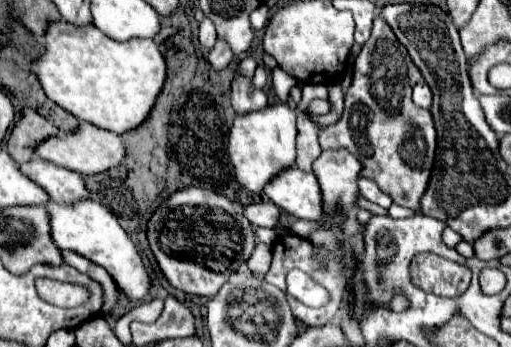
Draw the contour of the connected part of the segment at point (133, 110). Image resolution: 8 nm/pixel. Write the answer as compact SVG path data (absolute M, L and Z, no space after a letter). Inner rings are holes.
M64 20L48 22L44 36L44 54L32 66L44 92L58 106L116 134L136 128L148 116L166 78L164 58L150 38L116 42L94 24L76 26Z

